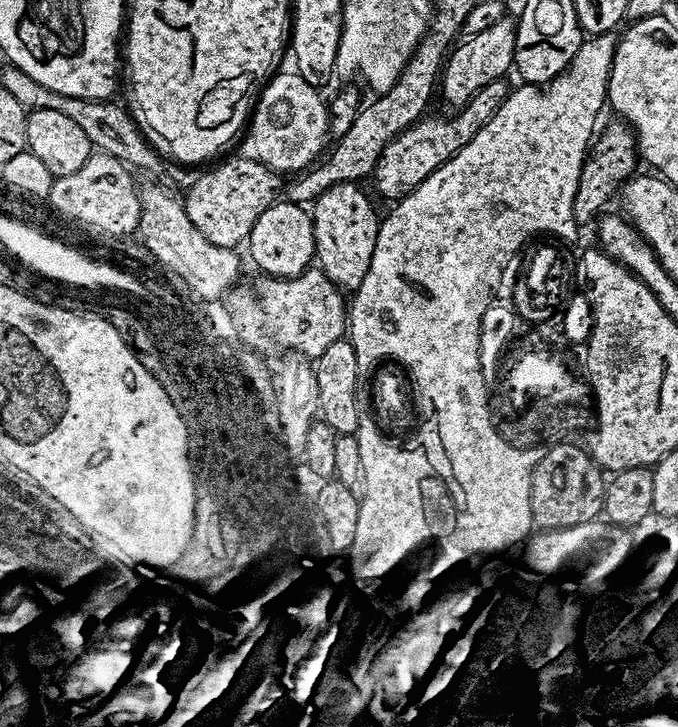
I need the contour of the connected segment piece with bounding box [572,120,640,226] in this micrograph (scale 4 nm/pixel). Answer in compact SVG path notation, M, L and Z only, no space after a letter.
M614 120L604 133L601 131L591 145L589 155L580 171L579 186L575 192L574 218L578 226L584 226L604 210L604 204L635 175L636 162L640 160L635 133L623 121Z

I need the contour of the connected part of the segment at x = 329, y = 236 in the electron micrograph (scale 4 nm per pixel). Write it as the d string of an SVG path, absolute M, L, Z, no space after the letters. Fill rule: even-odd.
M356 182L332 185L317 197L310 208L318 267L341 290L355 290L362 286L362 278L366 278L366 270L370 270L370 258L374 258L380 229L378 215L372 209L367 194L359 187L361 185Z

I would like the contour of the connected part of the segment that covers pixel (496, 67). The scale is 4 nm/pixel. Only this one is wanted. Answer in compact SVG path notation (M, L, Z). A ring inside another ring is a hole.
M505 18L494 22L482 34L461 39L448 52L443 63L442 75L439 77L438 88L444 91L444 100L459 110L482 90L482 86L490 86L490 82L507 77L514 68L514 46L516 45L516 20Z

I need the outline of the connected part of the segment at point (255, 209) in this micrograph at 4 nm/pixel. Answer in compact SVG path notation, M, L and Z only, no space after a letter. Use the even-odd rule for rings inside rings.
M240 156L237 160L213 163L209 172L202 173L189 186L188 197L183 197L184 213L207 240L214 242L214 246L239 249L239 244L241 247L251 234L254 222L258 222L258 218L271 204L277 203L281 195L281 173L261 164L256 158L249 159Z

